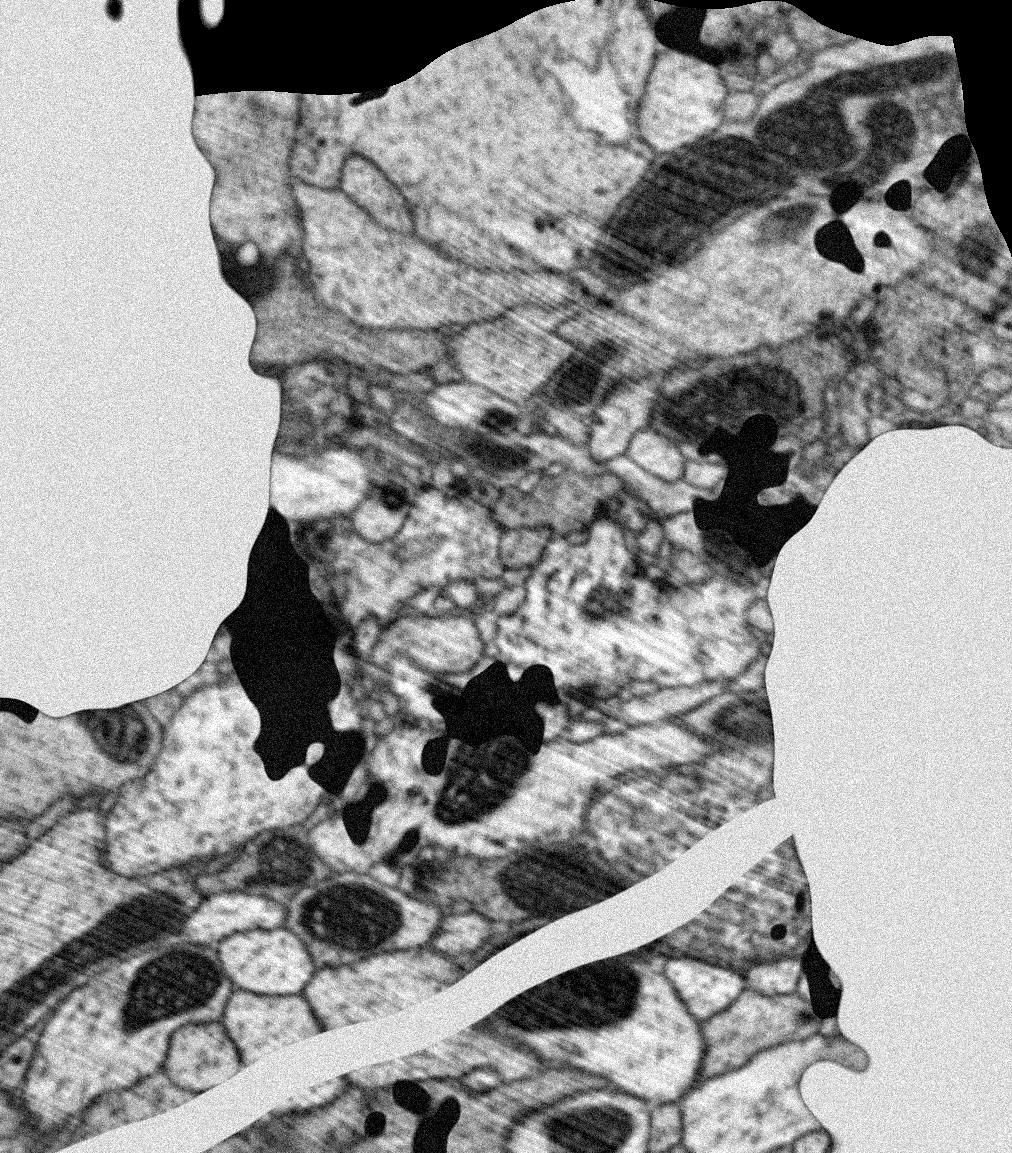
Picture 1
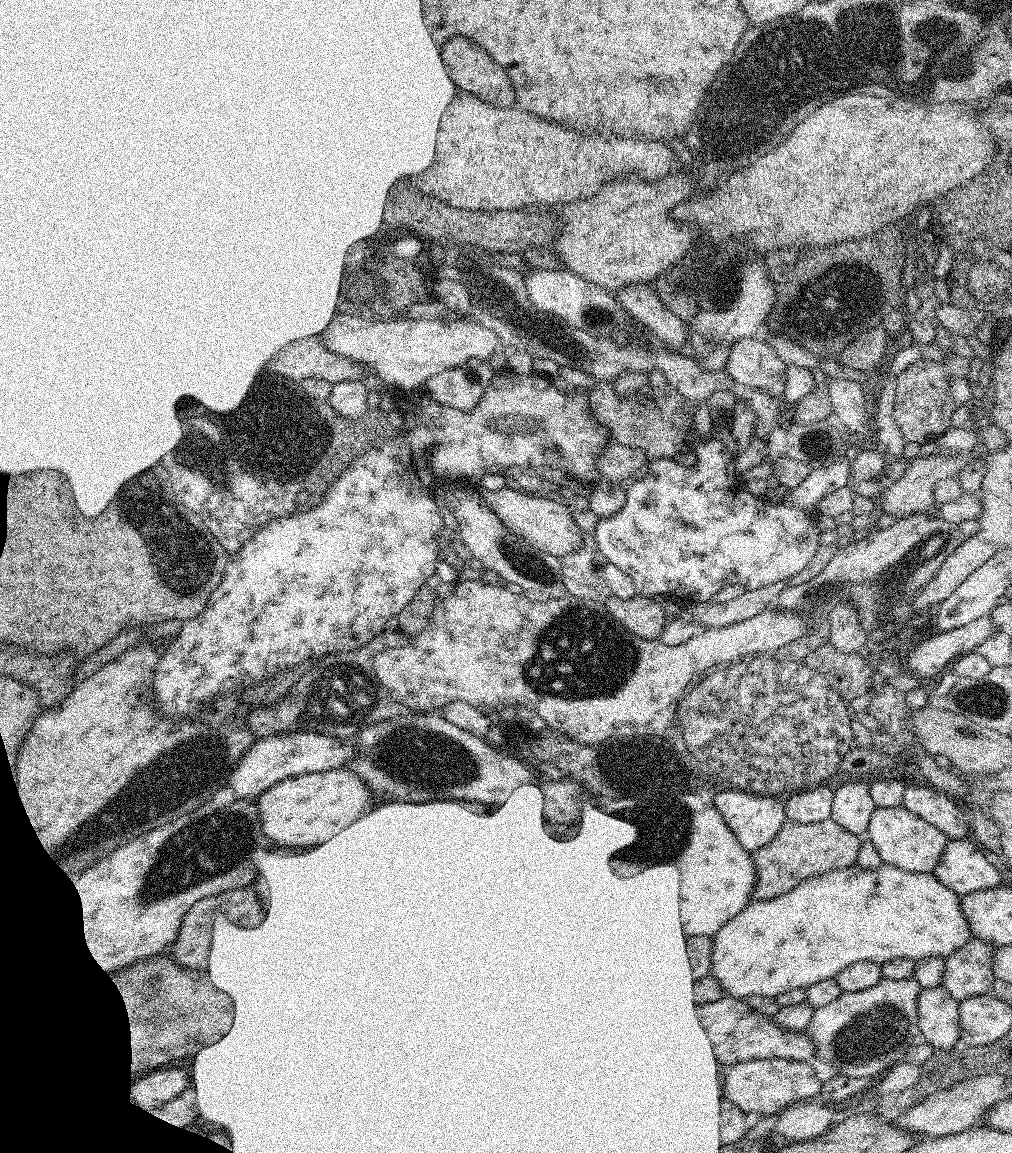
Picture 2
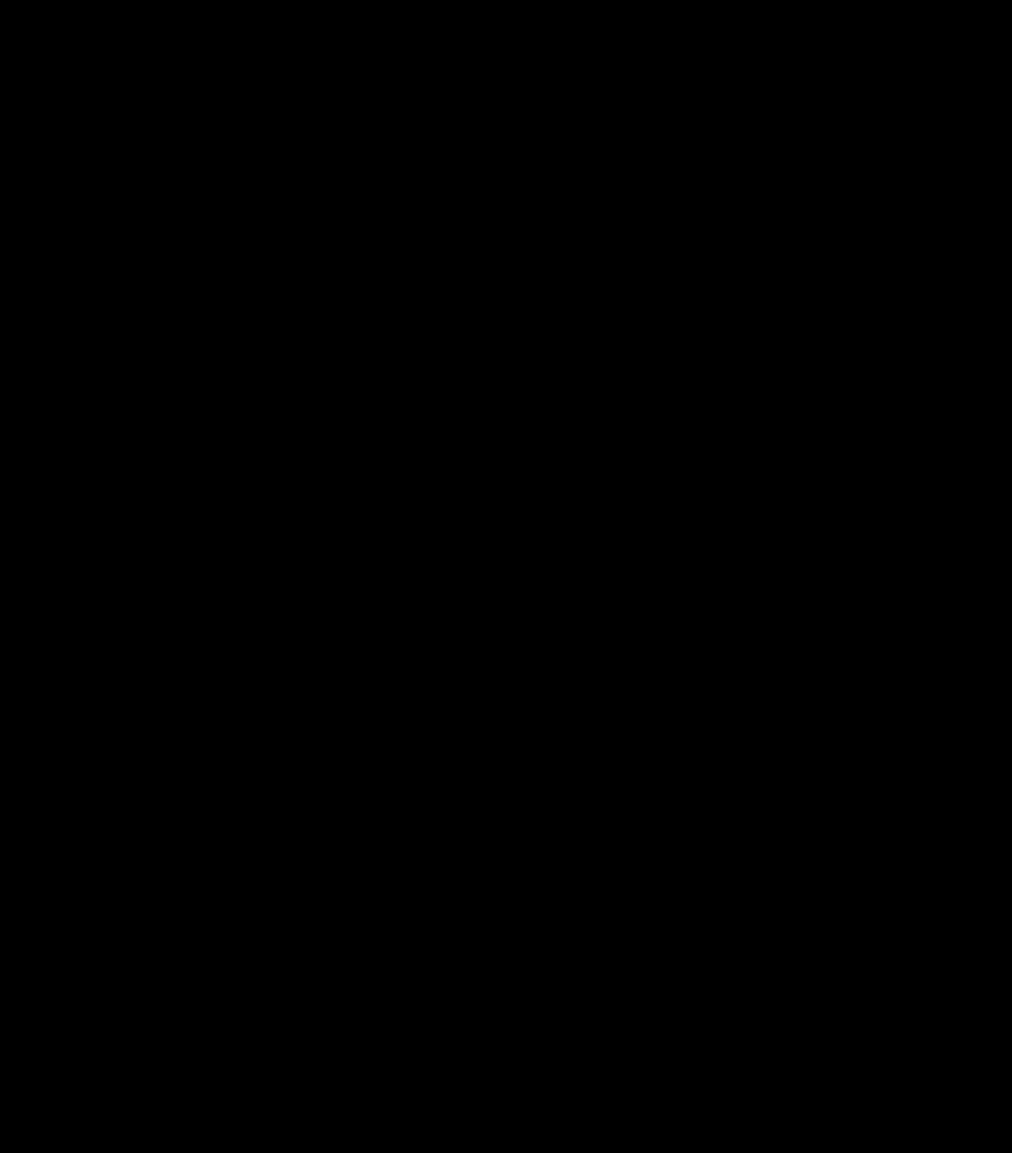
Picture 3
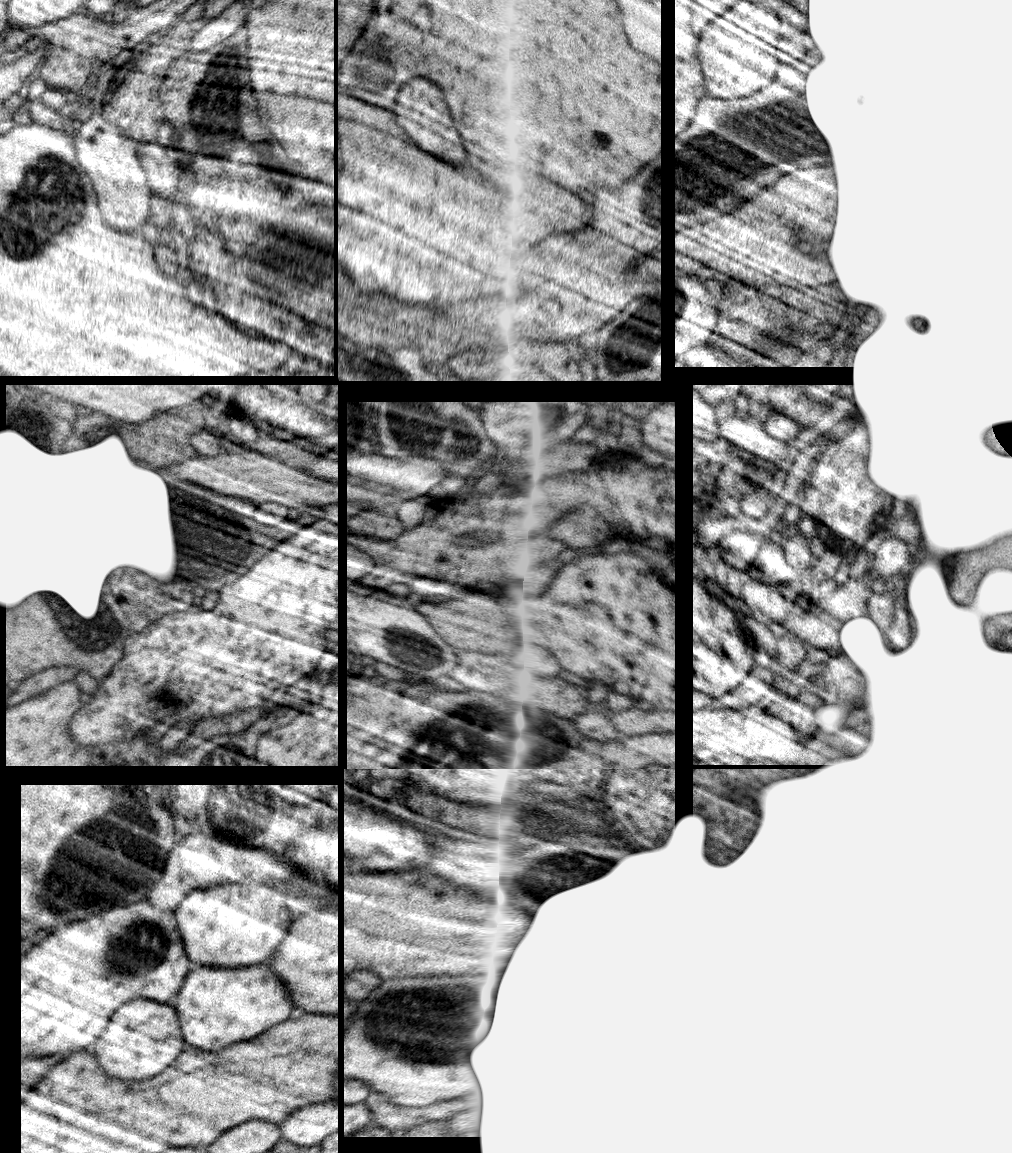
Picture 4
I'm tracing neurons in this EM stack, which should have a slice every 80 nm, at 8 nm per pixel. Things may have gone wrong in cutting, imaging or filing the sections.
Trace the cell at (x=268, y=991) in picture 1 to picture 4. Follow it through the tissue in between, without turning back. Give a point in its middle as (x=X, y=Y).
(x=225, y=926)

